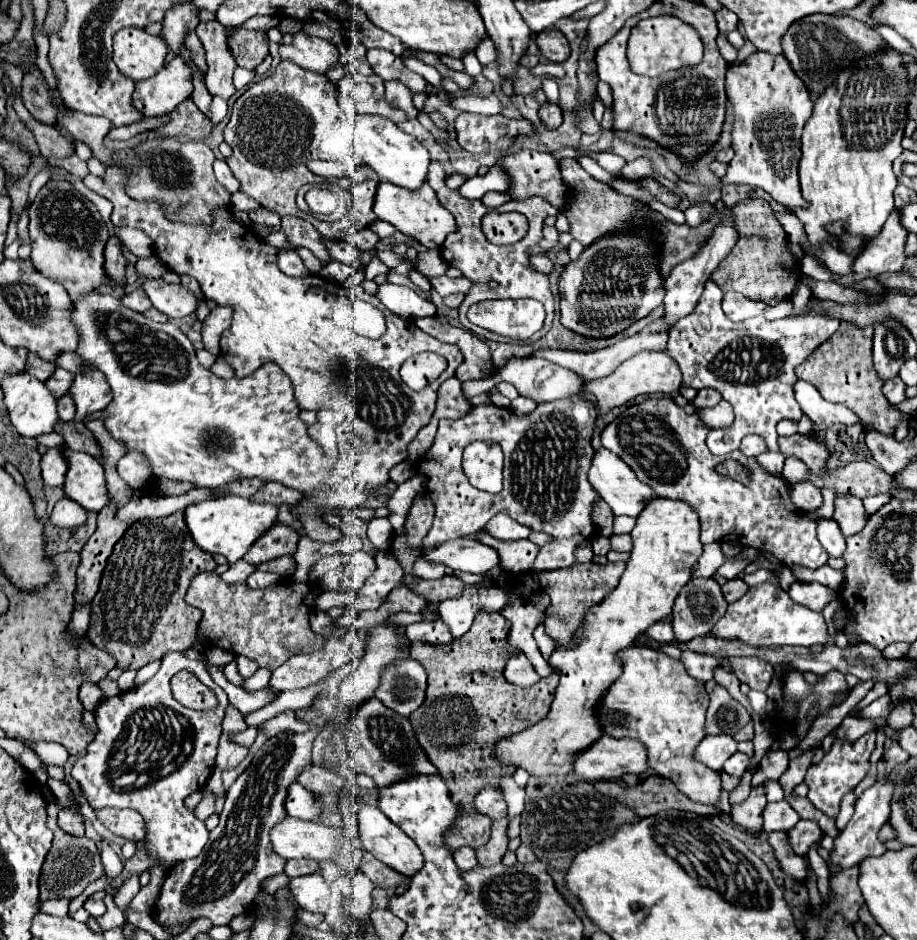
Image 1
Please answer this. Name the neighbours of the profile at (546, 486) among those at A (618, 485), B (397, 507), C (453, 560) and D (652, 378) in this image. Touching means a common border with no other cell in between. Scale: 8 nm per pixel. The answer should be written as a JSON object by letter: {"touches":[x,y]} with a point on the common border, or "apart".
{"A":{"touches":[587,476]},"B":{"touches":[422,477]},"C":{"touches":[445,541]},"D":{"touches":[596,409]}}

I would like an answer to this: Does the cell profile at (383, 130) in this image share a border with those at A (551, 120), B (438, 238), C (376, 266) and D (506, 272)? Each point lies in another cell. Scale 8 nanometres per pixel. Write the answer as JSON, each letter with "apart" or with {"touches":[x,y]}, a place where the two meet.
{"A":"apart","B":{"touches":[402,186]},"C":"apart","D":{"touches":[428,171]}}

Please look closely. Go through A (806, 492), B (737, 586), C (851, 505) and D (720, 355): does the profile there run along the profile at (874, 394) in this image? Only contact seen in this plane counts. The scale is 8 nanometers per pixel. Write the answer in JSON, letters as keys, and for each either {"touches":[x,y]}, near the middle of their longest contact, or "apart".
{"A":"apart","B":"apart","C":"apart","D":{"touches":[813,352]}}

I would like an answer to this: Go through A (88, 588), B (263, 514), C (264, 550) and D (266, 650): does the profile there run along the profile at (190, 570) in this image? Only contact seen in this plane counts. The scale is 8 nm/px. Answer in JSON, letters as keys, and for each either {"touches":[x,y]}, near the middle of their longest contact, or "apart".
{"A":{"touches":[106,562]},"B":{"touches":[191,536]},"C":"apart","D":{"touches":[190,604]}}

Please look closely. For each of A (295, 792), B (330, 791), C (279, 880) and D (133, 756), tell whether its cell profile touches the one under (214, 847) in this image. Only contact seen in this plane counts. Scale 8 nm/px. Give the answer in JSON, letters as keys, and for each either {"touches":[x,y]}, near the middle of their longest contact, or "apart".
{"A":{"touches":[285,797]},"B":{"touches":[301,771]},"C":{"touches":[267,878]},"D":{"touches":[194,856]}}

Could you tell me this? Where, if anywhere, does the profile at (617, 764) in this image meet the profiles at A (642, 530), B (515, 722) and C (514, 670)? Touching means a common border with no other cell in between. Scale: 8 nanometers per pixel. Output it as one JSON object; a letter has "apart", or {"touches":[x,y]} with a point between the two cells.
{"A":{"touches":[581,751]},"B":"apart","C":"apart"}

